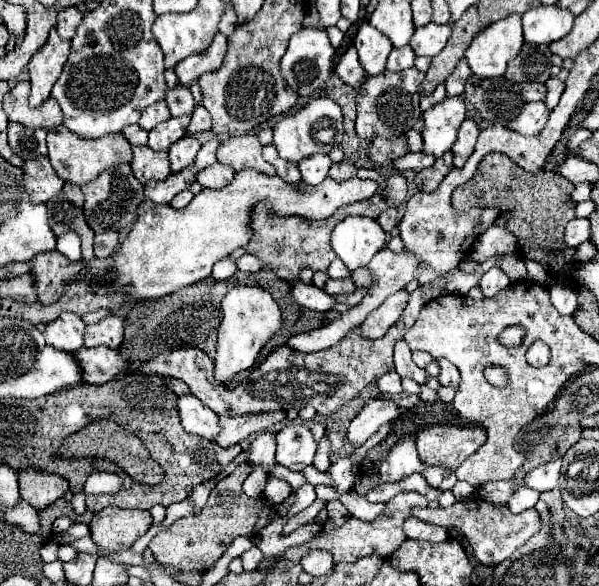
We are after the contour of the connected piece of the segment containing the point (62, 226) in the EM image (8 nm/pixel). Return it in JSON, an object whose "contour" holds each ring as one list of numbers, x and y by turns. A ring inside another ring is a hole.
{"contour":[[70,182,64,184,62,192,56,194,52,200,46,202,48,216,50,216,50,228,56,236,62,236,66,232,76,232,82,240,82,258,88,262,94,258,92,252,92,238,94,232,88,228,84,218,84,196,82,190]]}

